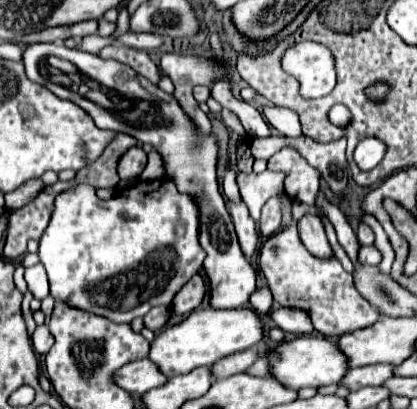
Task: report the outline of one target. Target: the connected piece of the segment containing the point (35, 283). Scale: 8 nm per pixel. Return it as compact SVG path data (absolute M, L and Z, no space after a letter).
M31 267L25 271L25 281L29 285L29 291L35 299L45 299L49 295L49 283L47 273L43 267Z

